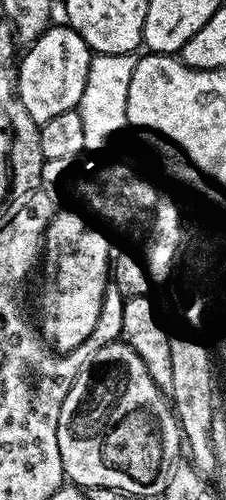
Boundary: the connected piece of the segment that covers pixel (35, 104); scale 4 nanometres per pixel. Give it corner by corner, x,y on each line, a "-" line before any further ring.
69,25
48,27
18,63
18,96
34,121
47,123
60,113
75,110
87,84
92,52
82,37

